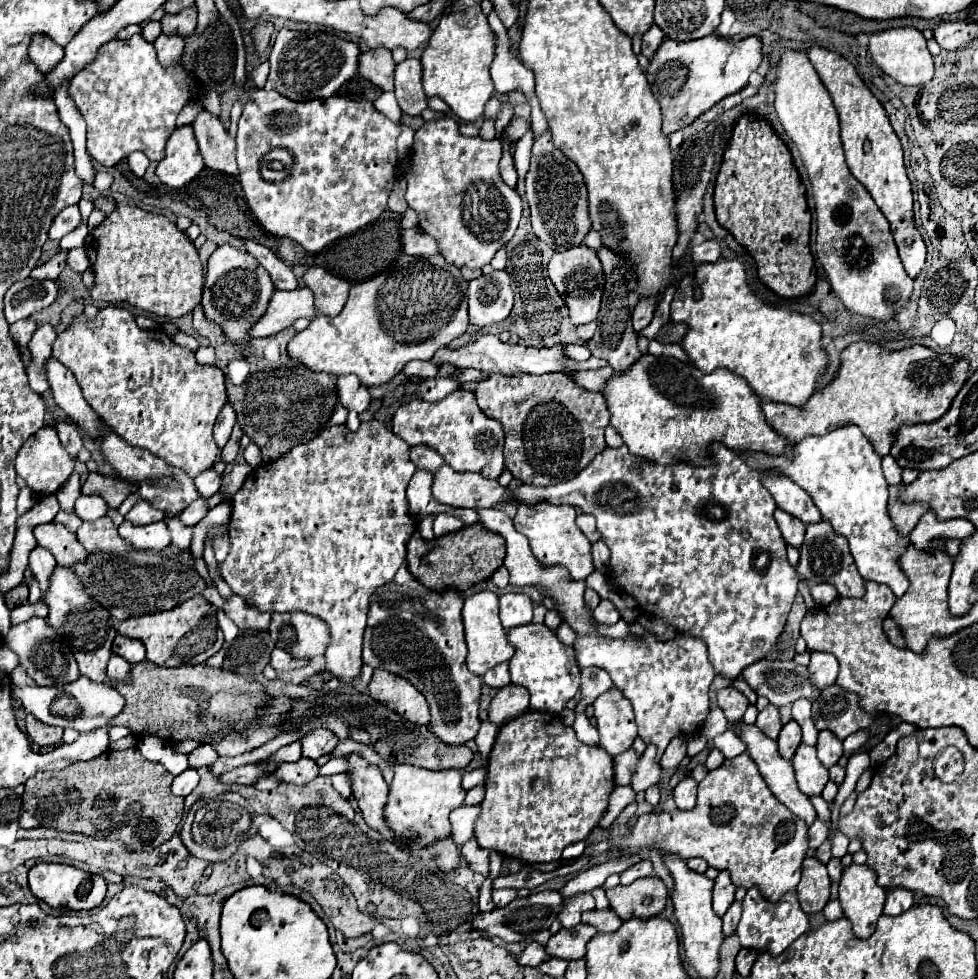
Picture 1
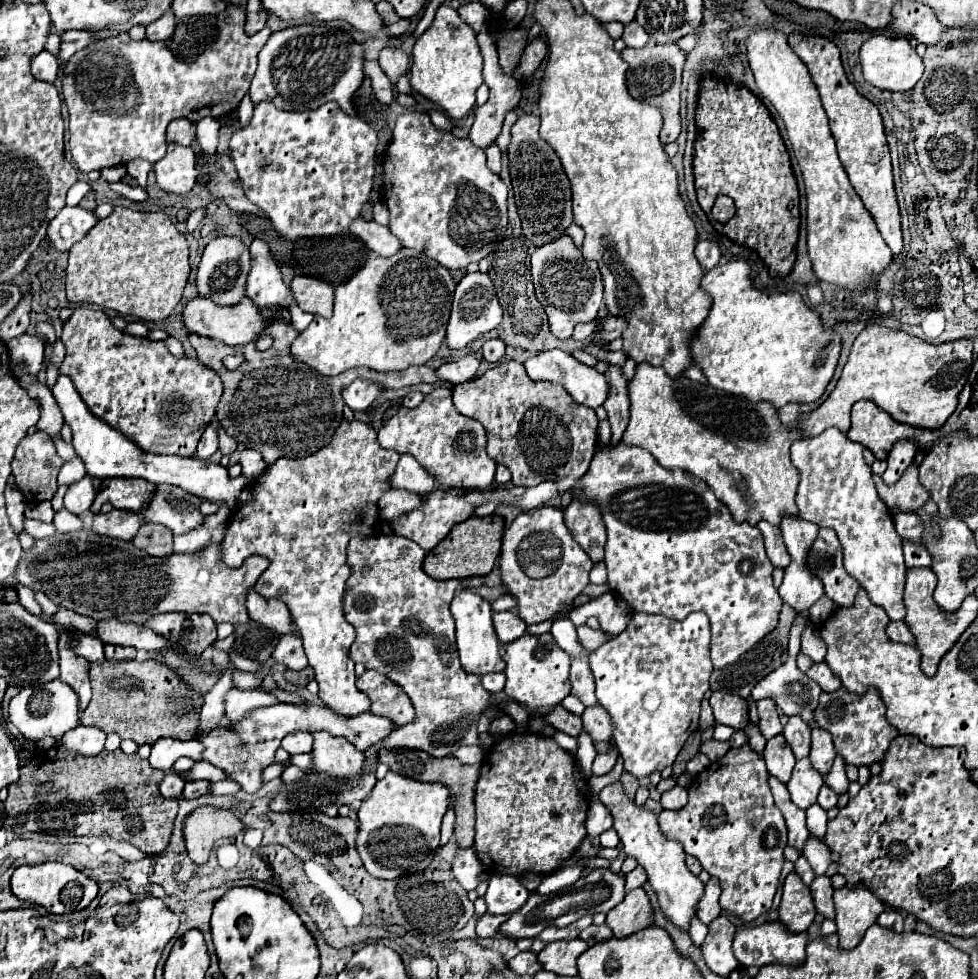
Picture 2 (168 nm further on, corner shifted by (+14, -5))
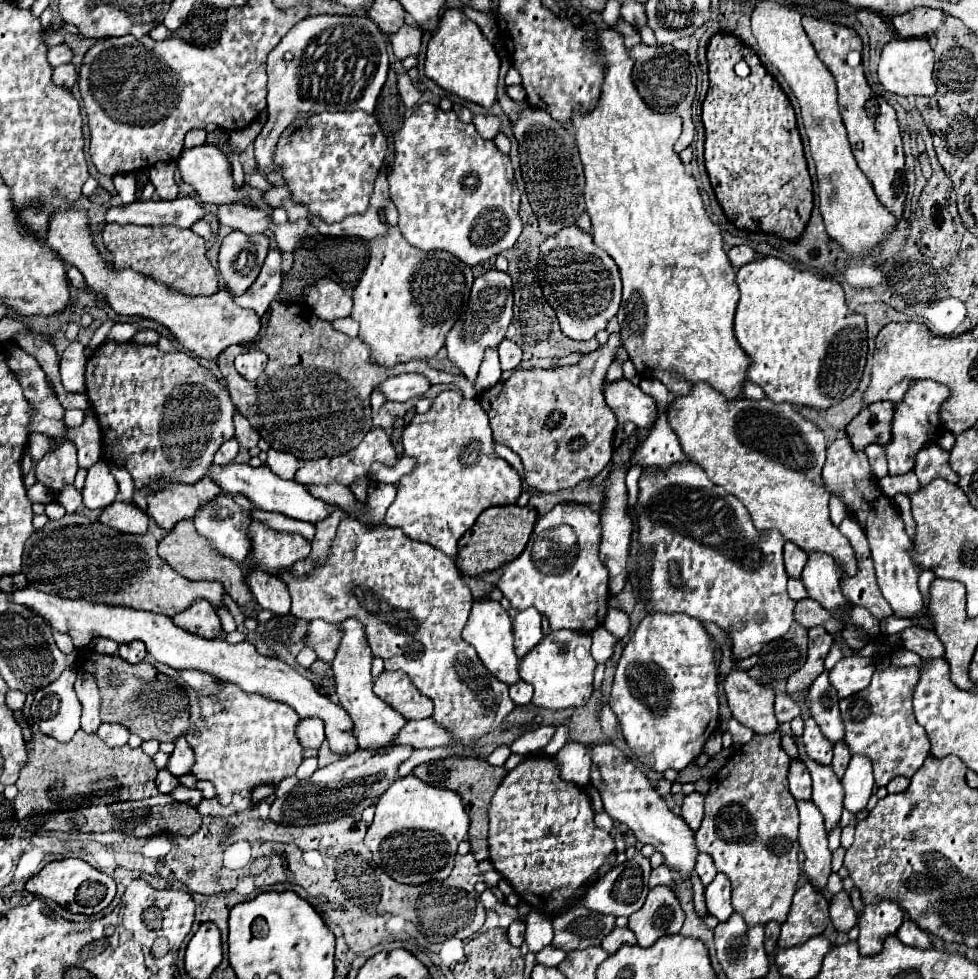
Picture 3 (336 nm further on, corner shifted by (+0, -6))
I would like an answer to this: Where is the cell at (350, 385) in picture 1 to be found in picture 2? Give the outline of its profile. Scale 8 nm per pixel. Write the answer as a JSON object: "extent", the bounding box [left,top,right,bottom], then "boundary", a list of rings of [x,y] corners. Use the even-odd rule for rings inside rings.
{"extent":[343,381,383,411],"boundary":[[[353,381],[349,387],[343,389],[343,401],[351,411],[365,411],[371,407],[373,399],[379,397],[383,391],[379,385],[369,381]]]}

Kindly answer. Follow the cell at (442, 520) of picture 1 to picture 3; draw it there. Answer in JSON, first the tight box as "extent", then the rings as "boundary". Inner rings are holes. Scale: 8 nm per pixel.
{"extent":[385,390,523,558],"boundary":[[[455,390],[441,392],[433,400],[429,412],[413,416],[411,424],[403,432],[403,446],[405,454],[417,460],[417,466],[413,468],[413,472],[405,474],[399,480],[399,492],[387,510],[385,524],[403,528],[411,540],[431,544],[433,548],[439,548],[451,558],[457,556],[459,538],[475,524],[477,516],[483,510],[491,506],[515,504],[523,492],[519,472],[515,472],[515,468],[503,458],[499,458],[493,450],[493,436],[487,412],[477,398],[465,398],[461,392]]]}

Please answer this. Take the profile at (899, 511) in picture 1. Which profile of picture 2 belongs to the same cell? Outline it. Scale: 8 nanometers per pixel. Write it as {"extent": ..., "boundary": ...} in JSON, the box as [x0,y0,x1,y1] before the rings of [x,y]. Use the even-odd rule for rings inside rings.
{"extent":[873,465,929,511],"boundary":[[[909,465],[905,469],[905,473],[901,475],[901,479],[893,485],[887,485],[879,475],[873,477],[875,487],[879,497],[883,499],[883,503],[895,511],[917,511],[925,505],[925,501],[929,499],[929,493],[925,493],[925,489],[921,489],[921,483],[917,481],[917,467]]]}

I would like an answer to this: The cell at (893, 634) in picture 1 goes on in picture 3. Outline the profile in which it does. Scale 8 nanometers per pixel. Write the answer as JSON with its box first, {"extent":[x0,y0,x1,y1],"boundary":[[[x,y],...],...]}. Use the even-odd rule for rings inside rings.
{"extent":[901,626,945,658],"boundary":[[[911,626],[901,632],[907,650],[919,654],[921,658],[945,658],[945,648],[935,632]]]}

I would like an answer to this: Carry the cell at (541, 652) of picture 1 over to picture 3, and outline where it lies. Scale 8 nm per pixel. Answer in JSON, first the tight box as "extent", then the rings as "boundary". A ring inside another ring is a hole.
{"extent":[519,630,597,710],"boundary":[[[571,630],[551,632],[549,636],[521,660],[519,674],[525,682],[535,688],[533,704],[539,708],[561,710],[561,708],[577,708],[585,706],[593,694],[593,672],[597,662],[591,656],[591,636],[575,634]]]}

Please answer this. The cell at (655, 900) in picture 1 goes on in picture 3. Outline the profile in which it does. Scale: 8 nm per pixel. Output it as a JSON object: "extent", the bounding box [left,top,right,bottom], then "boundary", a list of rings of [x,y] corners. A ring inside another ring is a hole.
{"extent":[629,886,685,948],"boundary":[[[657,886],[649,892],[641,910],[629,916],[629,928],[635,932],[639,946],[647,948],[661,936],[679,934],[685,922],[685,912],[667,886]]]}

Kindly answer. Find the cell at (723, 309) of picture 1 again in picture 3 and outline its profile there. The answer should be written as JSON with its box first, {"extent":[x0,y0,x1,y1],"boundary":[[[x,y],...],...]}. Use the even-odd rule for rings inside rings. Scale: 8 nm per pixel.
{"extent":[735,256,867,410],"boundary":[[[765,256],[739,268],[737,286],[741,290],[741,300],[735,314],[735,336],[753,362],[749,380],[759,384],[767,398],[825,410],[857,390],[867,362],[867,326],[863,314],[849,312],[839,282],[829,276],[799,272],[779,258]]]}

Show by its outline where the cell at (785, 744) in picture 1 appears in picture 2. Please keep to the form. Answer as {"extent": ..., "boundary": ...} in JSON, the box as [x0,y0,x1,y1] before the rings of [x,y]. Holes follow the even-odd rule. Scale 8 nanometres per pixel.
{"extent":[763,733,795,783],"boundary":[[[781,733],[767,741],[767,747],[763,751],[763,759],[767,763],[767,771],[773,777],[777,777],[783,783],[789,781],[789,773],[793,771],[793,765],[795,765],[795,755],[791,753],[791,749]]]}

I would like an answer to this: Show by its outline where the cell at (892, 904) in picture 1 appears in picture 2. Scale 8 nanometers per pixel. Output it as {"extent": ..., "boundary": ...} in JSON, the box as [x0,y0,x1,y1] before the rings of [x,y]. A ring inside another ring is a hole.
{"extent":[877,909,903,931],"boundary":[[[885,909],[879,915],[877,923],[883,925],[883,927],[889,927],[893,931],[903,931],[903,913],[899,913],[897,909]]]}

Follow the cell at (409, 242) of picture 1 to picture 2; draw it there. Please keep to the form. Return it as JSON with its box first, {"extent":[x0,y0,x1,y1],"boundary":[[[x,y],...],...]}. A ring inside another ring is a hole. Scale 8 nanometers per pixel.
{"extent":[351,219,403,257],"boundary":[[[357,219],[351,225],[351,233],[361,237],[365,241],[365,245],[371,251],[379,253],[381,257],[391,257],[403,249],[403,243],[387,227],[375,223],[375,221]]]}

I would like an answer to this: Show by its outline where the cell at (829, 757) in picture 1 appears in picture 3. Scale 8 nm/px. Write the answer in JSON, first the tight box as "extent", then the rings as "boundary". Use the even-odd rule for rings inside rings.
{"extent":[831,742,851,778],"boundary":[[[845,742],[835,744],[833,752],[835,752],[835,756],[833,756],[831,768],[835,770],[835,774],[837,774],[839,778],[843,778],[843,774],[845,774],[845,770],[847,770],[847,764],[849,764],[849,760],[851,760],[851,752],[849,752],[849,748],[847,748]]]}

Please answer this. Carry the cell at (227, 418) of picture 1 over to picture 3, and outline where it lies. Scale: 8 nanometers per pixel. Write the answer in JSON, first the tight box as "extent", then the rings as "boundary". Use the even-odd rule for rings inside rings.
{"extent":[213,438,239,466],"boundary":[[[231,438],[231,440],[227,440],[227,442],[219,448],[219,452],[215,454],[213,464],[217,464],[217,466],[227,466],[227,464],[233,464],[233,460],[235,460],[237,452],[239,452],[239,442],[237,442],[235,438]]]}

